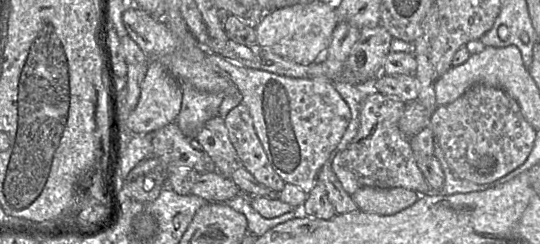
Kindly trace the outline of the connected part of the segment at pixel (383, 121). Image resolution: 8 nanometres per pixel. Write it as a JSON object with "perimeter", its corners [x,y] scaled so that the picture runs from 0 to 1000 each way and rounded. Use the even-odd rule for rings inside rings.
{"perimeter":[[[683,373],[670,426],[659,557],[613,668],[617,705],[644,795],[654,803],[670,766],[744,766],[778,795],[798,787],[772,672],[759,570],[748,557],[737,520],[750,430],[750,418],[713,393],[702,373]]]}

